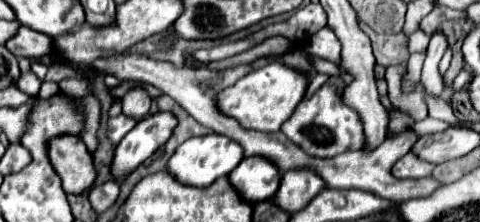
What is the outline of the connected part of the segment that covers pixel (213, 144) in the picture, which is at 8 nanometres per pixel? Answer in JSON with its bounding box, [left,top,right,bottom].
[168,133,242,187]

